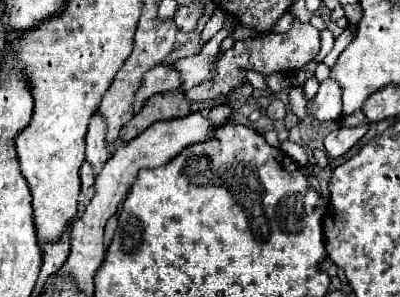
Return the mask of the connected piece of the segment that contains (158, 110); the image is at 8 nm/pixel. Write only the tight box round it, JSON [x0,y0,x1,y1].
[120,90,190,142]

